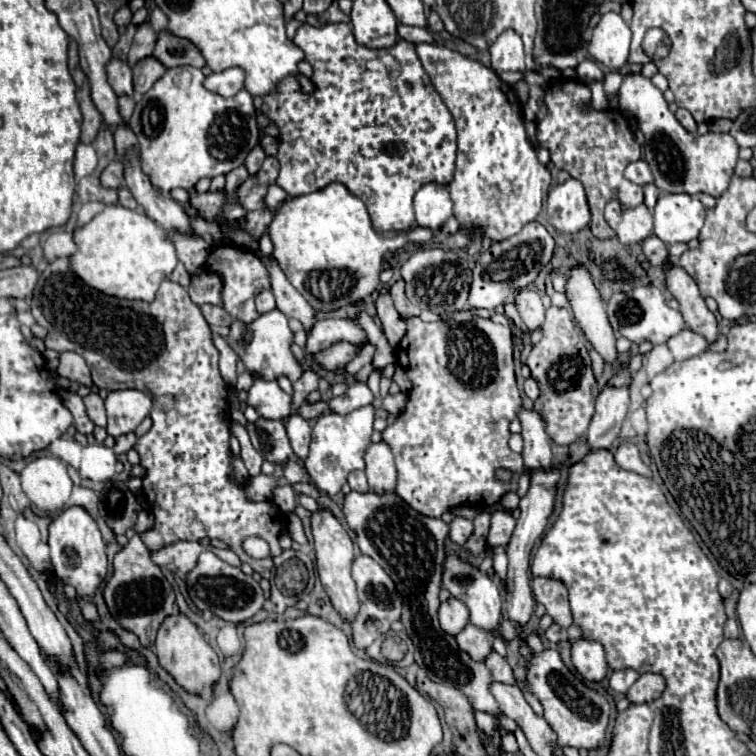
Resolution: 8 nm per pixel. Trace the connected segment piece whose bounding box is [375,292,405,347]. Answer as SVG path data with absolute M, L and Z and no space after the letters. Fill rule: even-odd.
M388 292L385 295L379 295L375 305L377 305L377 315L381 319L385 337L389 339L389 345L397 347L401 343L401 337L405 337L405 319L397 313Z

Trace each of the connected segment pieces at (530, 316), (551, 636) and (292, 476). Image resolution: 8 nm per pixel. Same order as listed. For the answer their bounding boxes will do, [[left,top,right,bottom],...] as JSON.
[[515,289,545,331],[547,623,567,643],[283,461,309,485]]

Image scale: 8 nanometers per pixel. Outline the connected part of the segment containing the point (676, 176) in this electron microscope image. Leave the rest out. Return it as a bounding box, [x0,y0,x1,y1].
[617,73,739,197]

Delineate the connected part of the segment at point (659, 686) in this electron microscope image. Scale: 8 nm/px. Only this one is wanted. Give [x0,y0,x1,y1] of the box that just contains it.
[627,673,665,703]

